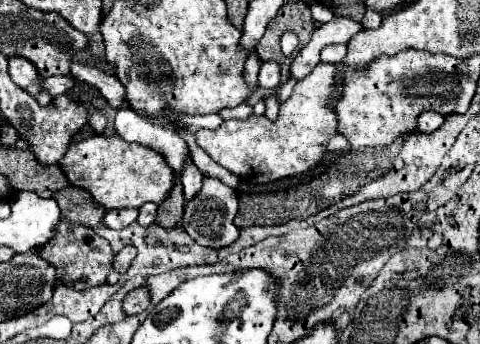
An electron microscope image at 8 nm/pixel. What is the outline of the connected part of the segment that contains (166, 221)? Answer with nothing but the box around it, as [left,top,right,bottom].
[156,175,184,229]

